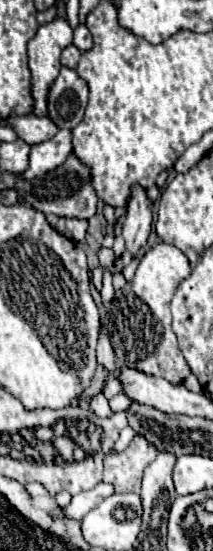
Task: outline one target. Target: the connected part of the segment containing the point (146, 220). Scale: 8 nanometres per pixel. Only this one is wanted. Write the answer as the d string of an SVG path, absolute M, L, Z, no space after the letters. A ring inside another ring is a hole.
M134 186L132 200L128 202L126 220L122 222L122 236L126 240L126 250L108 268L112 274L122 272L124 266L128 266L130 260L146 244L148 234L150 234L150 226L152 226L152 210L150 208L152 208L152 204L146 198L146 190L138 190L138 186Z

